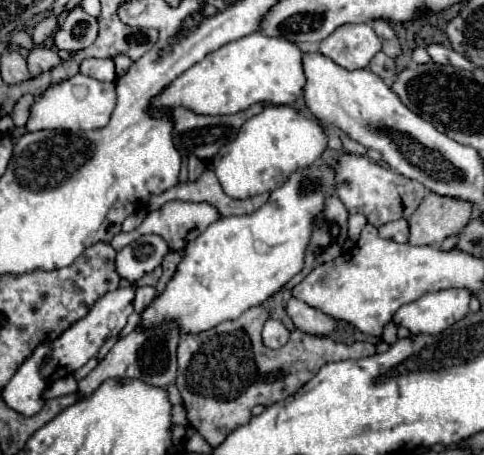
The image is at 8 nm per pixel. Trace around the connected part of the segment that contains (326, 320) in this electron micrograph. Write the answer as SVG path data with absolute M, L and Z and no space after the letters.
M292 297L288 301L286 313L294 321L294 325L298 329L302 329L304 333L322 337L322 335L330 335L330 333L336 331L336 321L332 317L328 317L326 313L322 313L322 311L310 307L310 305L306 305L300 299L294 299Z

